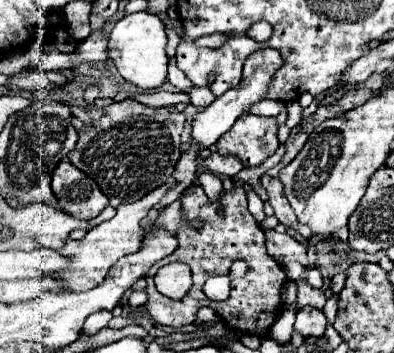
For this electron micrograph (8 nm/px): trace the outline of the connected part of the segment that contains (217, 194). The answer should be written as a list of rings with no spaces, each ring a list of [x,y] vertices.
[[[209,172],[201,174],[201,176],[199,176],[199,184],[203,186],[209,202],[213,202],[213,204],[219,204],[219,202],[221,202],[223,184],[221,184],[221,180],[219,180],[215,174],[209,174]]]

